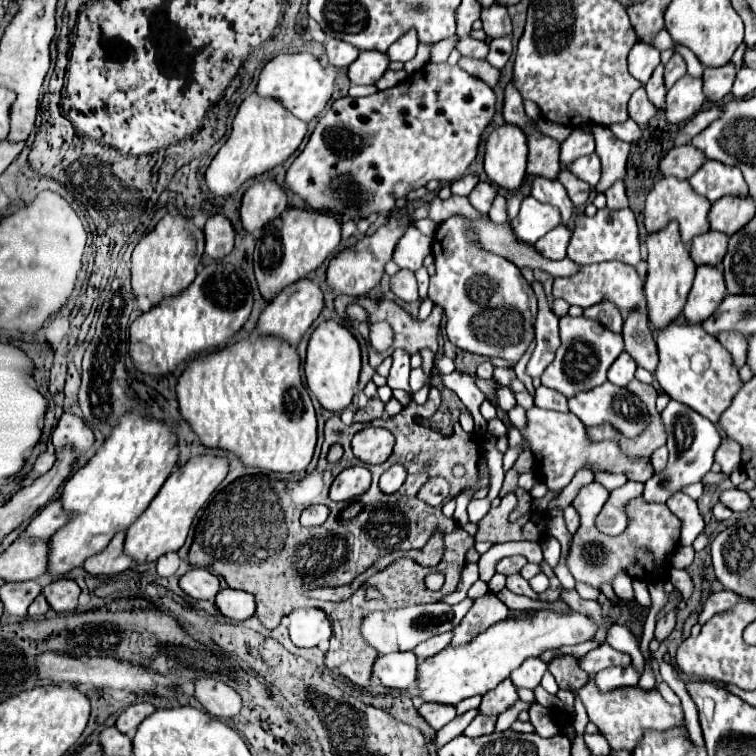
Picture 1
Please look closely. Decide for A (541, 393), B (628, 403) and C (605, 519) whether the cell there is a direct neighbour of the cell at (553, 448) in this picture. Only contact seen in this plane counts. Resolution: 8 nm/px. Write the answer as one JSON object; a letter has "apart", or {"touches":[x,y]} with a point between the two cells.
{"A":{"touches":[550,409]},"B":{"touches":[578,418]},"C":{"touches":[635,481]}}

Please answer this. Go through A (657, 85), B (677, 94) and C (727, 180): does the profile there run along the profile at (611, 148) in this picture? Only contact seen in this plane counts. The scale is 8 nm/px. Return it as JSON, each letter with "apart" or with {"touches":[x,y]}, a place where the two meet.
{"A":"apart","B":"apart","C":"apart"}

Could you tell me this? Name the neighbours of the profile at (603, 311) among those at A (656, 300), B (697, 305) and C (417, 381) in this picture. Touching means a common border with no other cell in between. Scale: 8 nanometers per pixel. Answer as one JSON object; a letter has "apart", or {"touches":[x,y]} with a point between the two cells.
{"A":"apart","B":"apart","C":"apart"}

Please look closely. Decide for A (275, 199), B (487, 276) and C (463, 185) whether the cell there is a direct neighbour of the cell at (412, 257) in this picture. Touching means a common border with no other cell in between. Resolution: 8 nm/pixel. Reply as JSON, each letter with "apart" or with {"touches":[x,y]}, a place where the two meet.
{"A":"apart","B":{"touches":[431,244]},"C":"apart"}

